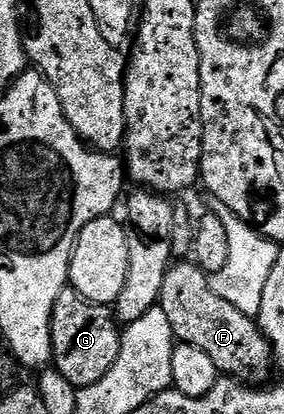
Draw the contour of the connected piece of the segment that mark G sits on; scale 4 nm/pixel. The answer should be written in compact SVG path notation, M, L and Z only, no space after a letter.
M67 287L61 292L59 299L55 299L55 307L51 315L52 364L57 372L63 375L63 379L67 379L67 383L74 385L78 391L91 387L95 383L99 383L99 379L103 379L103 375L107 375L107 371L111 371L111 367L115 367L121 350L122 332L122 326L110 306L91 303L87 299L83 299L83 295L76 293L72 287Z

